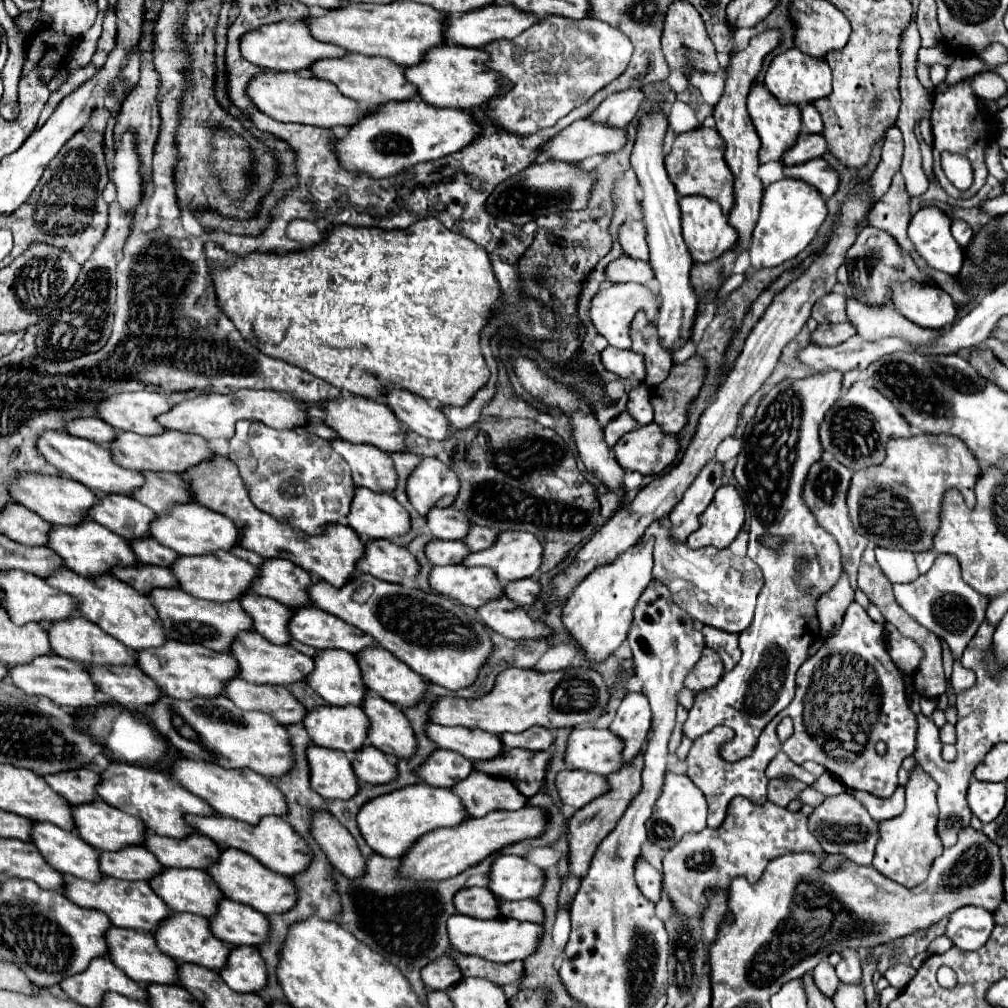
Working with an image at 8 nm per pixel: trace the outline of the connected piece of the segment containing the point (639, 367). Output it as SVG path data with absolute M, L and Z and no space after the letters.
M605 347L601 351L601 363L607 371L631 379L631 381L641 381L645 377L645 361L643 355L633 353L631 349L613 349Z

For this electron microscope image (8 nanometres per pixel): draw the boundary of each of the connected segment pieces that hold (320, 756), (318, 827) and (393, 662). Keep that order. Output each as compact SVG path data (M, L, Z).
M307 747L311 787L323 799L349 799L357 793L359 781L347 753L329 747Z
M313 811L311 835L333 867L337 867L351 879L363 875L365 861L359 853L359 847L351 833L345 831L345 827L341 827L335 815L331 815L329 811Z
M365 647L365 651L359 651L355 655L359 669L361 669L361 677L367 685L367 689L375 691L379 697L387 699L393 705L401 705L401 707L409 707L415 705L427 687L427 681L421 679L421 675L417 675L415 671L409 671L409 667L405 667L405 663L401 663L397 657L389 655L389 651L385 651L383 647Z

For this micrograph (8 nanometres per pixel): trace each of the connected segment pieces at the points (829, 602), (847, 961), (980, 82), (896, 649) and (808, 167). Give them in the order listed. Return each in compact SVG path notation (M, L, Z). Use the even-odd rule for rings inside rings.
M843 571L839 577L839 583L833 585L833 589L829 593L823 593L817 599L817 615L819 615L819 625L821 625L821 633L829 635L835 631L837 625L841 625L841 615L843 609L853 601L853 587L849 583L847 573Z
M843 949L841 951L841 961L837 963L837 977L843 983L859 983L861 981L861 961L857 951L853 949Z
M977 73L969 79L969 85L983 99L999 99L1007 93L1005 81L995 73Z
M887 623L887 646L889 641L889 655L895 661L895 665L903 673L913 673L919 667L919 661L923 659L923 649L909 637L903 637L892 624Z
M811 159L801 165L783 167L783 175L813 185L823 199L829 199L837 191L837 183L839 183L835 171L823 159Z

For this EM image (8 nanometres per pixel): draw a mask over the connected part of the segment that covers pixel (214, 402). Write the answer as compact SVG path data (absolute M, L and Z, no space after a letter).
M239 389L229 395L221 393L201 393L193 399L185 399L171 407L167 413L157 417L157 423L161 423L165 429L177 429L185 433L201 435L203 439L231 439L235 433L235 423L241 419L255 419L263 421L265 425L273 429L295 429L303 423L307 423L307 413L299 407L299 403L277 391L253 391L253 389Z

